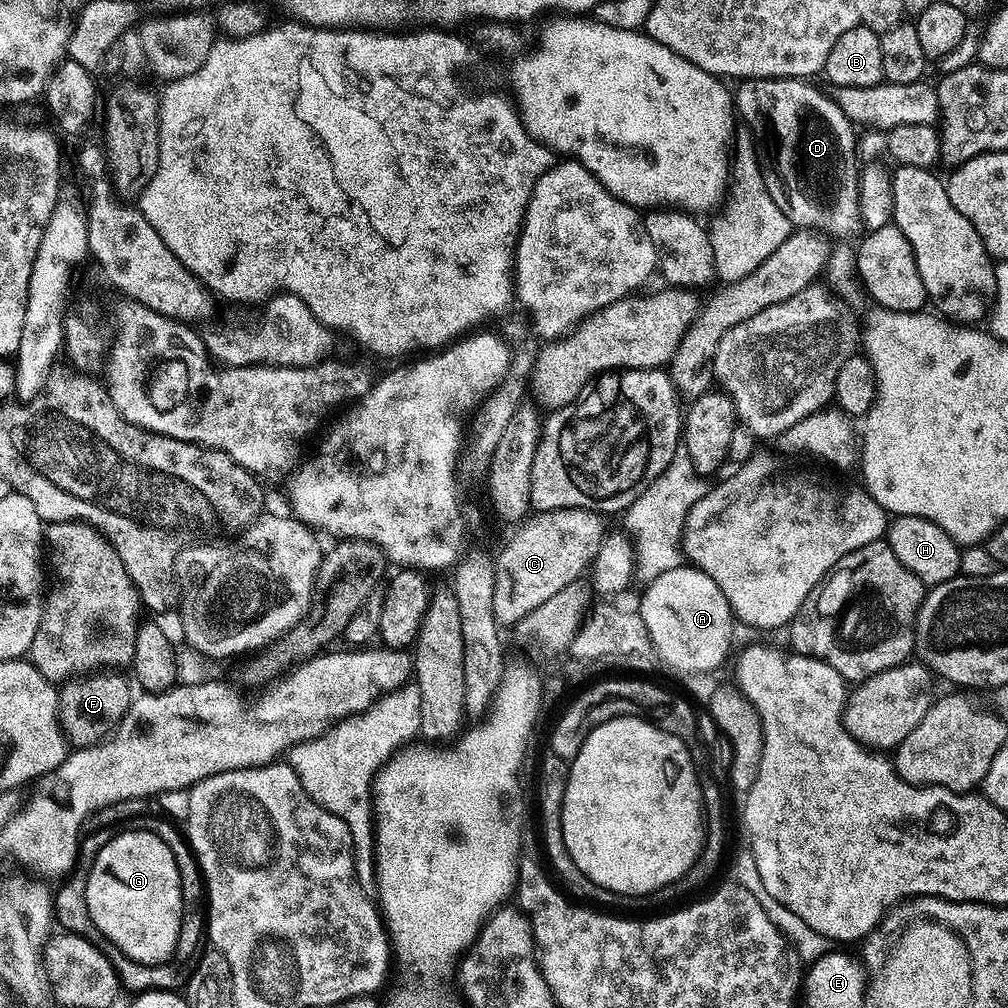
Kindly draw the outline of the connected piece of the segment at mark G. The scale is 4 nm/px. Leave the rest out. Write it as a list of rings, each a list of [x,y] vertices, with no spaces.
[[[155,830],[117,831],[112,840],[106,842],[102,850],[98,850],[86,878],[86,906],[90,910],[90,918],[93,919],[94,926],[98,926],[98,930],[134,962],[163,964],[173,959],[184,904],[174,854],[170,854],[170,846],[162,842],[162,838]]]

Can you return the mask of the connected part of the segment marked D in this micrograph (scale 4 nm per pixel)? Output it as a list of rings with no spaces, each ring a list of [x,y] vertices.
[[[804,78],[746,80],[739,87],[734,92],[734,112],[739,119],[741,116],[742,124],[752,131],[762,178],[778,209],[796,228],[823,230],[833,237],[840,236],[836,238],[855,237],[862,228],[858,210],[858,136],[852,121],[842,114],[835,99],[829,93],[827,96],[819,92],[812,82]]]

